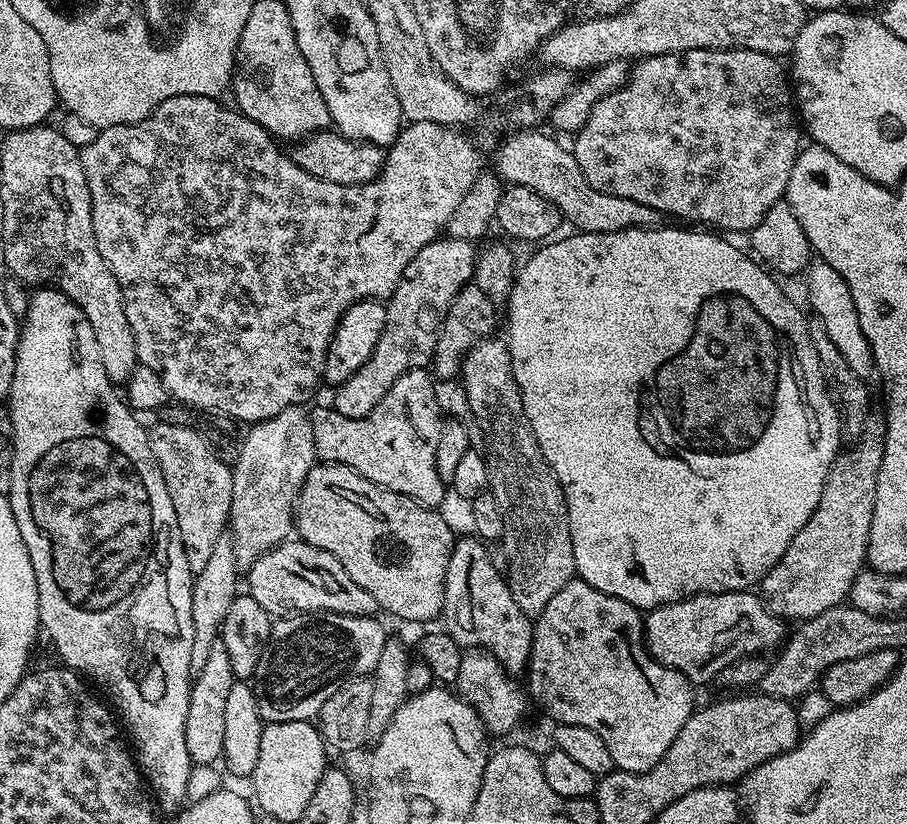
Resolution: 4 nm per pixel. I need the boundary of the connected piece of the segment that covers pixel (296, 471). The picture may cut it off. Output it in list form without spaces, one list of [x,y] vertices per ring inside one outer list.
[[[296,405],[280,411],[274,418],[260,421],[249,427],[249,434],[239,445],[236,463],[232,466],[230,539],[239,567],[250,568],[258,557],[276,548],[291,537],[295,527],[295,506],[309,471],[315,467],[317,454],[313,445],[311,417],[304,408]]]

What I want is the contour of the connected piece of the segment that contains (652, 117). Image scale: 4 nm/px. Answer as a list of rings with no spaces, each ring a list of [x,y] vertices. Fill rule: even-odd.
[[[695,48],[674,54],[646,56],[637,64],[640,65],[631,69],[628,79],[620,88],[596,102],[585,124],[575,133],[576,161],[582,174],[586,174],[586,182],[606,194],[618,194],[618,198],[634,198],[634,202],[642,202],[642,206],[650,206],[658,214],[664,215],[665,212],[668,216],[681,216],[684,220],[701,220],[704,223],[701,225],[704,226],[717,224],[718,227],[729,228],[732,232],[751,233],[756,224],[762,222],[766,210],[785,199],[790,170],[796,161],[796,153],[802,147],[802,128],[798,123],[794,92],[790,87],[785,65],[783,68],[780,65],[783,63],[777,57],[745,48]]]

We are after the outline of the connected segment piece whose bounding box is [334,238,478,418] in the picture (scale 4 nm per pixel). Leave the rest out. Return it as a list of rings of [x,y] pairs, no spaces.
[[[437,238],[414,254],[398,286],[387,297],[386,326],[382,338],[378,338],[378,346],[374,346],[374,354],[346,383],[335,389],[334,407],[338,414],[346,418],[370,414],[403,372],[423,368],[431,361],[436,345],[434,325],[443,317],[458,290],[475,277],[477,251],[477,245],[471,240]]]

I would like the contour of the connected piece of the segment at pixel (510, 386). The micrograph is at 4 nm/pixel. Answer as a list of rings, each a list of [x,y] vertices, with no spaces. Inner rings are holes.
[[[489,338],[475,344],[473,348],[464,357],[464,366],[462,369],[462,381],[464,380],[464,388],[468,391],[467,407],[476,418],[484,419],[484,440],[488,443],[487,462],[488,462],[488,482],[492,497],[498,502],[498,510],[500,516],[504,519],[504,535],[502,537],[502,545],[508,551],[508,572],[506,568],[506,579],[508,581],[508,589],[514,594],[514,602],[518,602],[518,606],[522,610],[522,614],[526,614],[529,618],[535,618],[542,614],[542,610],[546,610],[546,602],[550,602],[550,598],[554,598],[554,594],[558,594],[558,590],[562,590],[562,586],[566,586],[566,582],[570,582],[576,576],[576,563],[574,562],[574,546],[570,538],[570,526],[568,525],[568,507],[564,505],[564,491],[560,488],[558,478],[554,474],[554,470],[546,462],[546,458],[542,454],[542,450],[538,446],[538,438],[534,434],[534,430],[530,426],[530,422],[524,417],[524,403],[522,402],[522,394],[518,382],[514,378],[514,370],[512,369],[512,356],[508,352],[507,343],[503,339]]]

